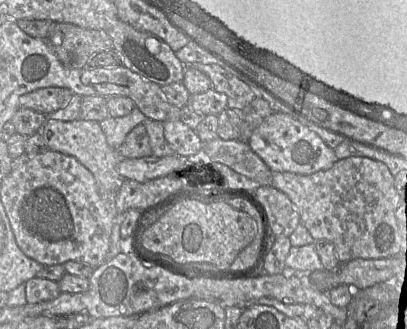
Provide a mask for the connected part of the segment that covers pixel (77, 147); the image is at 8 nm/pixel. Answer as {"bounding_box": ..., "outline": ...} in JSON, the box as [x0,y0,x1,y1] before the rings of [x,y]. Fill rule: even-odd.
{"bounding_box":[41,119,124,207],"outline":[[[47,119],[41,133],[49,150],[73,156],[83,164],[94,175],[101,197],[110,207],[116,207],[116,196],[124,180],[117,171],[117,165],[122,158],[118,151],[107,143],[99,122],[82,119],[73,121]]]}

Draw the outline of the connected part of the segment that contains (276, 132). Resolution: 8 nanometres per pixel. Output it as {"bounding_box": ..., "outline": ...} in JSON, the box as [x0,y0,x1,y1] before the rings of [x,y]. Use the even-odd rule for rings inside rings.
{"bounding_box":[248,113,340,175],"outline":[[[283,113],[271,114],[252,132],[248,144],[273,173],[314,175],[330,170],[340,160],[315,132]]]}

